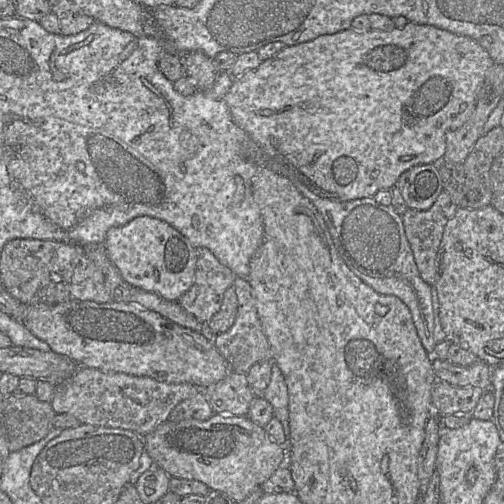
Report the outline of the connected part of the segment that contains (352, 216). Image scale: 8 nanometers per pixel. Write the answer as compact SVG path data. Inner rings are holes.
M297 173L290 181L316 207L329 230L338 254L349 269L377 293L394 295L408 306L423 347L433 355L435 345L446 339L440 321L440 305L434 322L431 286L420 276L405 234L402 216L392 205L379 204L374 197L334 201L312 192Z

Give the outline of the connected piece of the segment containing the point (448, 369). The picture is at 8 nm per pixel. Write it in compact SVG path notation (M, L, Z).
M433 358L432 368L438 380L453 386L475 386L491 390L493 368L483 361L470 366L457 366L446 359Z

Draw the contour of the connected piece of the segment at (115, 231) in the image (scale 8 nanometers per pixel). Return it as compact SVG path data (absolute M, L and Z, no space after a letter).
M139 216L122 226L110 228L104 246L126 282L166 300L178 301L194 282L195 248L184 235L161 219Z

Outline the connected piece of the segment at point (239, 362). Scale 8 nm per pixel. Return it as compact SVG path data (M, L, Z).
M236 276L232 287L235 289L238 301L235 321L227 331L211 335L211 337L215 347L226 360L230 371L247 374L255 363L272 360L272 350L257 313L254 292L250 283L246 278Z

